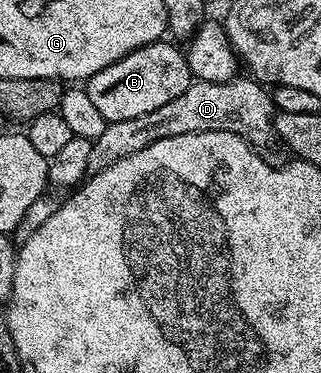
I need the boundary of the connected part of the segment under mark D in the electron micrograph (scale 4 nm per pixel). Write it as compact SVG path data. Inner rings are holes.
M237 76L232 82L221 84L192 81L181 96L146 116L108 122L105 132L91 143L89 171L96 174L109 168L109 164L117 164L117 160L125 160L125 156L133 156L133 152L141 152L141 148L149 148L149 144L157 144L157 140L169 140L169 136L185 136L193 132L233 132L233 136L241 136L241 140L250 144L265 164L286 166L289 151L277 136L276 113L268 87L250 76Z

